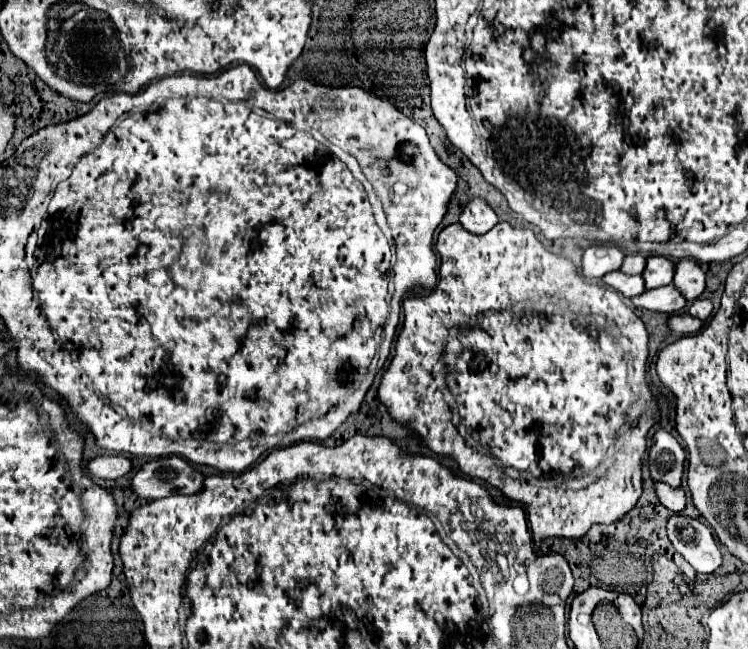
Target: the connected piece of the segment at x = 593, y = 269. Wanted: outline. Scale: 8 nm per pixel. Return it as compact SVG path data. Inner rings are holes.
M590 245L582 255L582 275L586 279L600 279L608 271L620 269L624 251L614 245Z

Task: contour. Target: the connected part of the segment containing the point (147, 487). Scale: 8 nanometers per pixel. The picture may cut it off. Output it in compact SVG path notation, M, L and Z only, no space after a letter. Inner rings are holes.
M170 455L144 463L130 481L130 489L142 499L160 499L174 493L196 493L202 489L204 475L186 459Z

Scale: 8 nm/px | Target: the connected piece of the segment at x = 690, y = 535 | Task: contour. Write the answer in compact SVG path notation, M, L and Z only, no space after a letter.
M672 513L666 523L668 539L674 549L698 571L712 573L720 567L722 555L714 543L714 535L708 525L692 519L684 513Z

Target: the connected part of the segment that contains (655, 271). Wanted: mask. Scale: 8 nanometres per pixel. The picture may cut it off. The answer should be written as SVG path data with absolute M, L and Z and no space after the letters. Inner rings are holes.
M648 257L646 259L646 267L642 271L646 289L670 285L672 275L674 275L674 263L670 259L666 259L666 257Z

